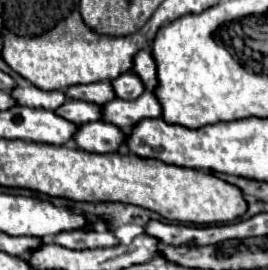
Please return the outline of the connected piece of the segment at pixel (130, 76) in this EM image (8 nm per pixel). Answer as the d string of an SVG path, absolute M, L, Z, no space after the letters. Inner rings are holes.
M125 72L125 74L117 76L115 80L111 80L111 86L113 86L115 96L121 100L139 98L145 92L145 88L141 86L141 80L133 72Z

